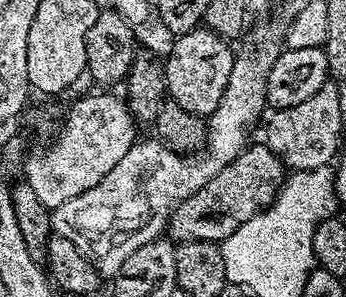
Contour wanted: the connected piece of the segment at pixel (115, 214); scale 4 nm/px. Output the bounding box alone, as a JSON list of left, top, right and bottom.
[51,18,285,279]

